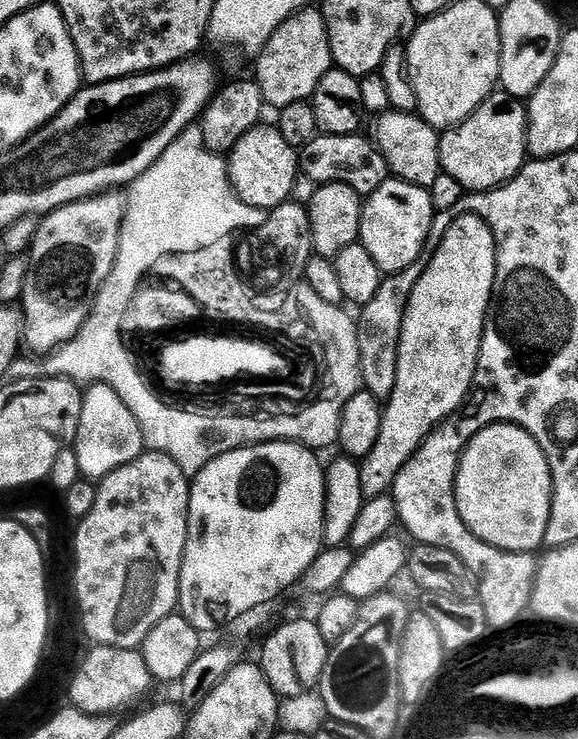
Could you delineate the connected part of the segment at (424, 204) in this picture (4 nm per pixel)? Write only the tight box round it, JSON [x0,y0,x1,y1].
[359,178,433,273]

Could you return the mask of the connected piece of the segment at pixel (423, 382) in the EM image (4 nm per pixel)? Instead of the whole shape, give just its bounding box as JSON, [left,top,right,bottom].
[360,210,498,501]

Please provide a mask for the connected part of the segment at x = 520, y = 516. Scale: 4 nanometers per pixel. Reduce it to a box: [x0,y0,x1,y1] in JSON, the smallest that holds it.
[452,422,554,554]

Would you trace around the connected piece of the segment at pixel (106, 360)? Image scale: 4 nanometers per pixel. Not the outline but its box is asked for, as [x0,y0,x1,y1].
[11,127,344,474]

